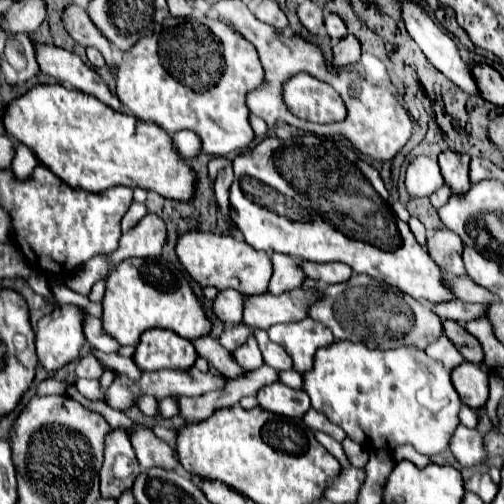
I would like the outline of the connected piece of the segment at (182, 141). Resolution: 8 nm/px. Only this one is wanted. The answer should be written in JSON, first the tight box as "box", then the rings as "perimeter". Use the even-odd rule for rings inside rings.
{"box":[172,130,202,160],"perimeter":[[[182,130],[182,132],[176,132],[172,136],[172,144],[176,148],[176,152],[184,158],[184,160],[192,160],[196,156],[200,156],[200,148],[202,148],[202,140],[190,132],[190,130]]]}

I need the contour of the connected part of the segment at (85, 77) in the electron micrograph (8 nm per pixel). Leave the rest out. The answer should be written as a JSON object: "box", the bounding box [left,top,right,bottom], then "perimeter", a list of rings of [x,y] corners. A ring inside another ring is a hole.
{"box":[36,44,128,112],"perimeter":[[[36,44],[36,60],[40,70],[56,78],[60,84],[90,94],[100,102],[108,104],[116,112],[128,112],[126,106],[122,106],[122,102],[118,100],[118,96],[110,92],[104,78],[92,66],[88,66],[80,56],[62,50],[58,46]]]}

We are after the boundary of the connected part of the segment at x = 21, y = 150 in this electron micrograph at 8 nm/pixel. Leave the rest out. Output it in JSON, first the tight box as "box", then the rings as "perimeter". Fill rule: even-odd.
{"box":[12,144,38,182],"perimeter":[[[20,144],[20,146],[16,148],[16,158],[14,158],[14,162],[12,162],[12,172],[14,172],[14,176],[24,182],[26,176],[30,176],[30,172],[34,170],[36,164],[38,164],[38,160],[36,160],[34,152],[30,152],[26,146]]]}

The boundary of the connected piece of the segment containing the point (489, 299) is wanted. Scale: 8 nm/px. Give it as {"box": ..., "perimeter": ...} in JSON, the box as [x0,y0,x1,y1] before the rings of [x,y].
{"box":[446,274,498,306],"perimeter":[[[448,274],[448,276],[446,276],[446,284],[448,284],[448,286],[452,288],[452,292],[454,292],[460,300],[464,300],[464,302],[478,302],[478,304],[486,304],[486,306],[498,302],[498,296],[496,296],[496,294],[492,294],[490,290],[486,290],[486,288],[478,286],[476,282],[472,282],[472,278],[470,278],[468,274],[464,274],[464,276],[460,276],[460,278]]]}

